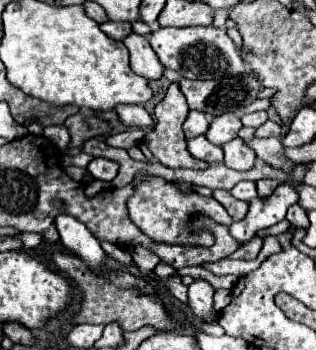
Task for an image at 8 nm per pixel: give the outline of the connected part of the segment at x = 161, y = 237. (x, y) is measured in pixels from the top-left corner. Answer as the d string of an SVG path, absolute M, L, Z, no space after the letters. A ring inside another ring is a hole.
M138 175L132 183L136 185L136 193L128 199L130 219L150 239L154 239L158 243L182 243L182 245L204 245L204 247L212 245L214 237L208 231L200 231L200 233L188 233L186 231L188 219L194 213L206 215L206 217L210 217L210 219L214 219L216 223L222 223L222 225L232 223L232 217L226 213L226 209L222 209L222 205L218 205L218 201L214 201L212 197L202 197L198 193L180 193L174 183L168 183L162 177Z

